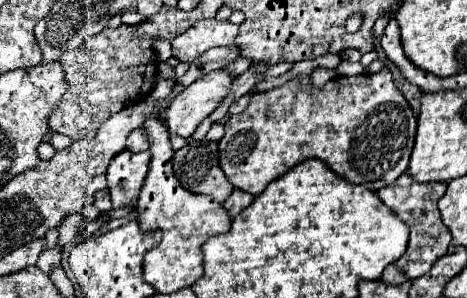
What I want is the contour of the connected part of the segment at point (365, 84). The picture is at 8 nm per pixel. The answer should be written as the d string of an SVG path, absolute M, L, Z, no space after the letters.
M383 68L377 74L359 74L351 78L337 76L325 82L321 88L313 86L311 78L301 74L279 88L255 94L245 112L235 114L225 122L225 136L219 142L219 160L229 182L253 196L259 196L269 182L309 158L319 158L345 180L363 184L377 192L379 188L393 184L407 170L415 128L417 120L407 100L395 86L389 68Z

